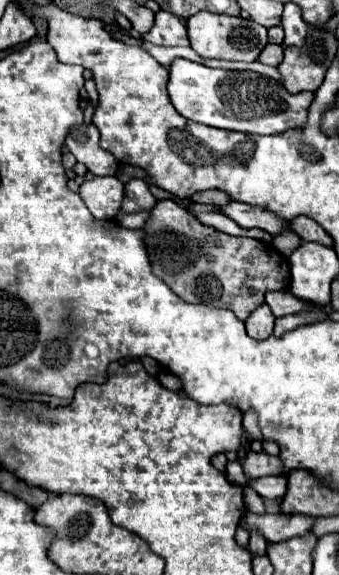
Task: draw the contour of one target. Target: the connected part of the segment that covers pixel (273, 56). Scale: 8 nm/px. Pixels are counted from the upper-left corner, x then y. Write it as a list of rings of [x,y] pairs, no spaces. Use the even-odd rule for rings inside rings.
[[[268,43],[268,45],[262,49],[258,61],[260,61],[260,63],[266,63],[266,65],[278,67],[278,65],[282,63],[282,55],[284,55],[282,45],[270,45],[270,43]]]

